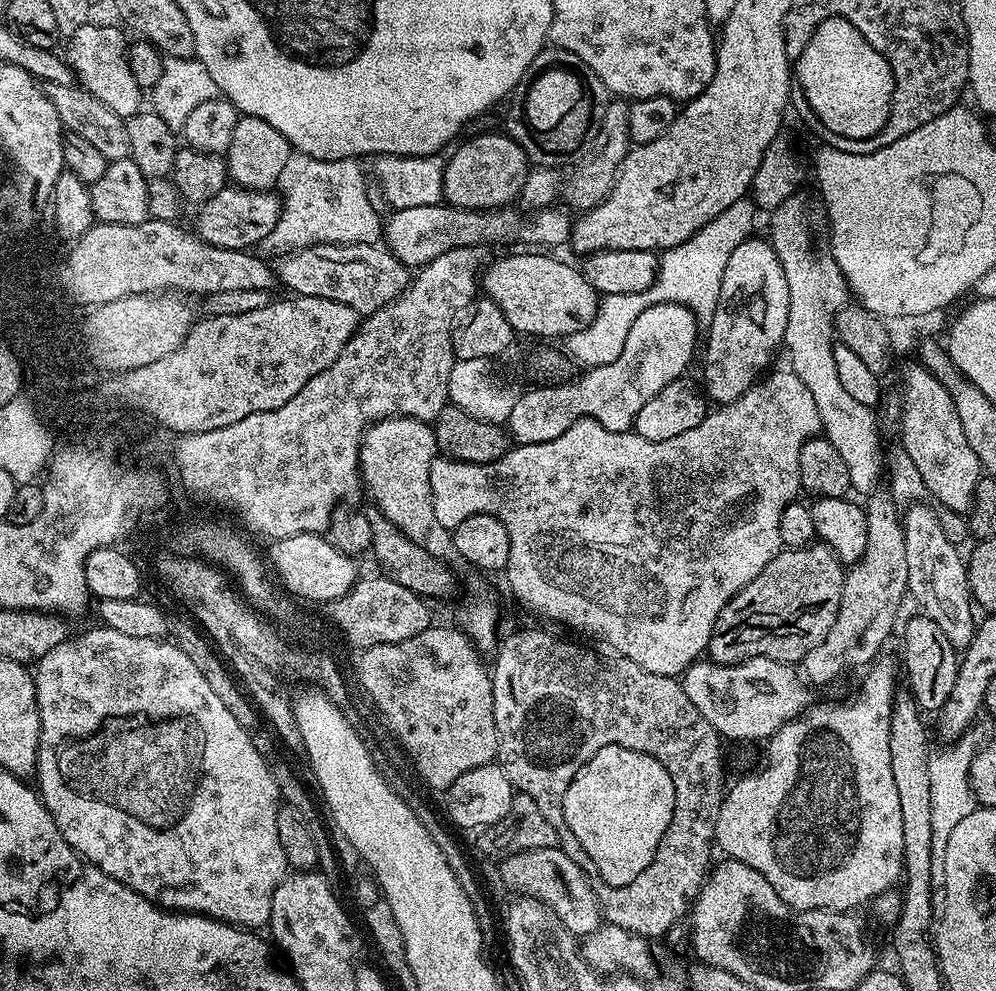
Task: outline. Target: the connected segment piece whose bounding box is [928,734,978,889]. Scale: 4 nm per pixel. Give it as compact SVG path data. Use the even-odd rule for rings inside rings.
M965 734L959 740L931 753L928 758L930 766L930 834L932 835L932 861L930 862L930 878L933 889L944 887L946 874L946 841L954 826L966 818L966 814L978 807L976 795L972 792L972 780L968 777L973 758L978 751L978 743L972 734Z

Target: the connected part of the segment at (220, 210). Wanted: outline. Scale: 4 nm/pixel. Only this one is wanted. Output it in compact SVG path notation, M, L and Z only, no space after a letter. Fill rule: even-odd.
M226 186L214 194L214 198L199 205L196 216L196 228L201 240L219 248L230 250L252 250L255 244L261 245L272 233L280 217L282 200L271 191L256 192L252 188Z

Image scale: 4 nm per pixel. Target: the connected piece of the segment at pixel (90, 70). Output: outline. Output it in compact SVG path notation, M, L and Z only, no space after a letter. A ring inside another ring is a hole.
M95 22L81 24L73 27L72 41L68 44L66 59L72 68L73 77L78 81L79 87L85 88L94 98L106 102L114 114L130 117L141 111L140 96L142 90L138 82L134 82L134 74L130 70L128 61L129 37L126 38L125 29L112 24L96 25Z

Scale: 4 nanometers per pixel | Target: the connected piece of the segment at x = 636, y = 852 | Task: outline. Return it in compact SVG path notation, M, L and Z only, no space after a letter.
M611 744L598 752L582 767L563 795L563 817L578 842L600 874L600 880L612 888L628 885L653 860L665 830L673 820L674 782L669 771L652 755L630 750L627 745Z

